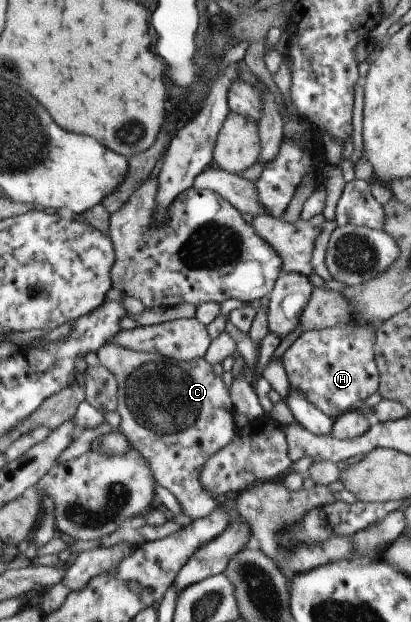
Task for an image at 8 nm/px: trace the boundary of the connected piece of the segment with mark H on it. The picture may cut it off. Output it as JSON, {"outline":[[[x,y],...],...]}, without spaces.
{"outline":[[[365,325],[302,330],[282,355],[286,379],[312,405],[334,420],[338,414],[357,409],[361,400],[377,390],[373,341],[373,331]]]}

